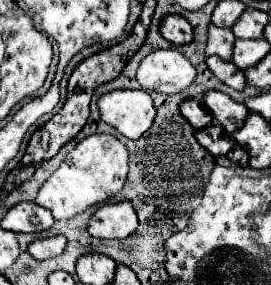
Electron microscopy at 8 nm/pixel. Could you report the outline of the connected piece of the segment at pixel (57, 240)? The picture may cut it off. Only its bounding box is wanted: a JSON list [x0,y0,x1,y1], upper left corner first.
[29,236,67,260]

